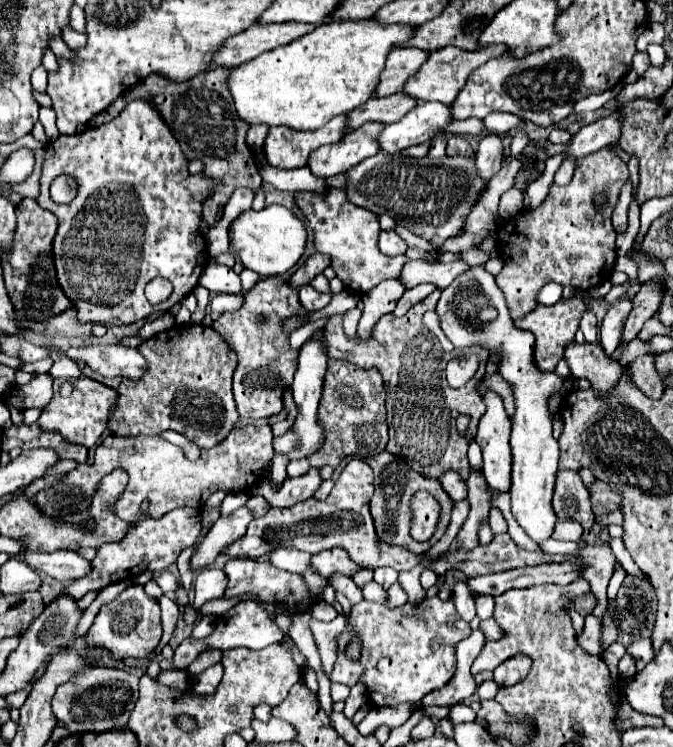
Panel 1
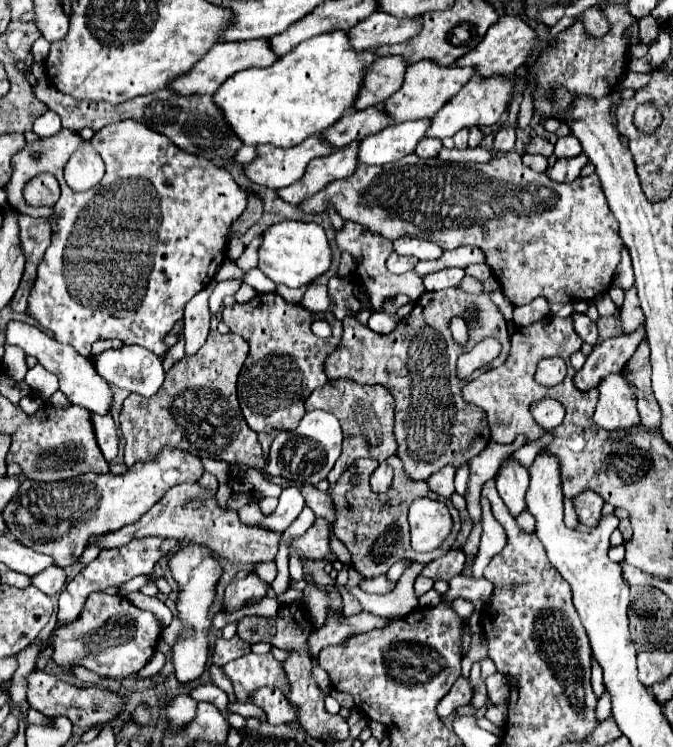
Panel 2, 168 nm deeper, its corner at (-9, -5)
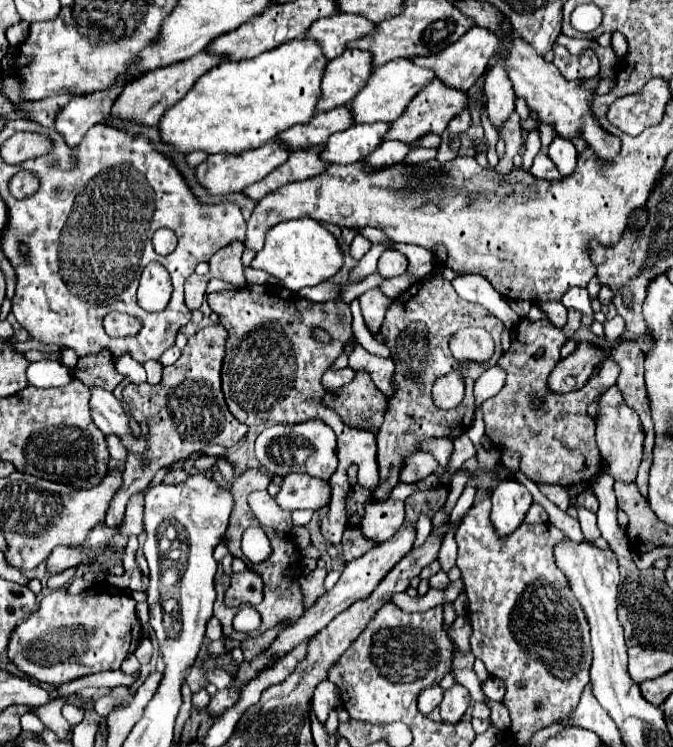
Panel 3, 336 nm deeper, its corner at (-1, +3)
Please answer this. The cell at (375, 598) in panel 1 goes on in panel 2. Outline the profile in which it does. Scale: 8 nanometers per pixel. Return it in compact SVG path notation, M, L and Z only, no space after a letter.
M383 574L383 576L377 576L377 578L363 578L359 582L359 588L363 592L371 592L371 594L389 594L393 590L393 584Z

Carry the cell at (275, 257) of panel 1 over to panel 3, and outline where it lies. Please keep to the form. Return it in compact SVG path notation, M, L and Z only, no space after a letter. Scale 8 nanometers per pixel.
M299 218L279 222L277 226L269 228L265 246L261 252L257 252L251 266L265 270L273 278L281 280L287 290L299 292L303 286L317 286L323 280L331 278L343 266L343 256L337 240L325 226L313 218Z

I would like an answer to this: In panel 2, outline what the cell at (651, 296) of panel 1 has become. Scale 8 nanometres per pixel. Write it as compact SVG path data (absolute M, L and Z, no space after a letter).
M639 328L631 334L609 338L605 342L597 342L593 346L593 352L587 356L585 366L575 374L573 378L575 386L581 392L587 392L591 388L597 388L605 376L621 372L625 362L637 350L643 338L645 338L645 330Z

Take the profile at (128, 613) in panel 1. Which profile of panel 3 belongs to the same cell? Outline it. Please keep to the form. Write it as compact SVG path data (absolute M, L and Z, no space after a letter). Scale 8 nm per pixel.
M93 584L81 594L73 596L65 588L59 588L47 594L37 610L25 622L21 622L21 626L17 626L17 630L13 632L13 642L9 642L9 658L37 682L65 684L87 674L119 670L121 662L135 652L141 638L141 622L137 618L135 600L125 592L109 584Z

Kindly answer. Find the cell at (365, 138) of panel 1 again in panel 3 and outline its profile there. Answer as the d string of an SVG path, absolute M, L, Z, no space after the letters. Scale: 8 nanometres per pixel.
M323 146L295 150L285 164L281 164L277 170L267 174L261 182L255 182L253 186L245 188L245 194L253 200L261 200L269 192L275 192L285 184L307 180L321 174L329 166L329 162L321 160L321 152L323 152Z

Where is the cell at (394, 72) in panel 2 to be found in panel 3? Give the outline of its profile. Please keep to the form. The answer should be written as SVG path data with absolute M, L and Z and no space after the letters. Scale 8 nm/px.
M345 50L341 56L331 60L325 70L325 78L321 84L323 94L321 94L321 102L317 104L317 110L325 112L325 110L333 110L337 106L347 106L351 102L351 98L355 98L355 94L363 90L363 86L371 78L371 74L373 74L373 56L369 56L367 50Z

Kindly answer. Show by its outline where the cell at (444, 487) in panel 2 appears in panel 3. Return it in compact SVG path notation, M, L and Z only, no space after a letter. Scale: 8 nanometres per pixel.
M431 452L413 454L413 458L409 458L409 462L405 462L405 470L401 472L401 480L405 484L419 482L419 480L427 478L429 474L437 472L437 468L439 468L439 462L435 460L435 456Z

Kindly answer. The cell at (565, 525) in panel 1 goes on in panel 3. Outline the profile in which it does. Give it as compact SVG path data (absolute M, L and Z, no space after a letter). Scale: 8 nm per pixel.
M545 484L545 486L539 486L539 488L541 488L541 492L543 492L555 506L559 506L563 512L569 510L571 500L569 500L569 494L567 494L567 490L565 490L563 486L557 486L557 484L549 486L549 484Z

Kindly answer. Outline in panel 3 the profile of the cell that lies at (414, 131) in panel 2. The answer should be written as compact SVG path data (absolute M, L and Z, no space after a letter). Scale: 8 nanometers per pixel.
M373 122L373 124L355 124L345 132L333 134L325 150L321 152L321 158L325 158L331 164L353 164L363 158L367 158L389 132L389 122Z

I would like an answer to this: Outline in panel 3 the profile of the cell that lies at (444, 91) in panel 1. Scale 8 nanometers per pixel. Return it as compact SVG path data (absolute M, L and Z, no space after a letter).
M397 58L387 62L381 68L373 70L373 78L369 78L367 86L355 96L351 102L351 112L357 124L361 122L393 122L397 120L409 106L409 102L435 80L435 72L429 68L415 66L409 58Z

